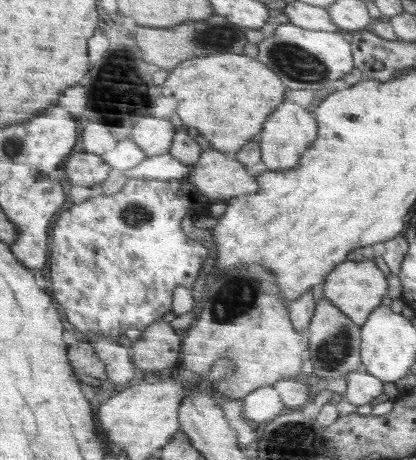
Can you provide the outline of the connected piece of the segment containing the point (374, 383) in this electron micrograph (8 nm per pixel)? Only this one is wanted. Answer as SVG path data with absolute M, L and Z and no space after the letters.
M362 365L346 374L346 382L343 398L356 407L371 403L384 392L384 381L372 376Z

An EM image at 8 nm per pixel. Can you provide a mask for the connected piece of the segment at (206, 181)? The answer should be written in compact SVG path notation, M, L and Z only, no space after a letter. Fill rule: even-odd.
M214 148L204 152L202 158L192 166L191 178L199 186L199 189L214 202L229 203L234 197L259 192L258 179L248 173L244 163L234 158L233 155Z

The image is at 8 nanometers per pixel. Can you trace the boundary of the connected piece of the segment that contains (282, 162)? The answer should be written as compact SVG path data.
M290 98L284 101L284 106L268 118L268 126L264 126L264 134L256 138L261 152L261 161L266 165L267 170L290 170L294 169L302 160L302 156L311 148L311 145L318 140L316 134L316 122L308 114L308 109L296 106Z

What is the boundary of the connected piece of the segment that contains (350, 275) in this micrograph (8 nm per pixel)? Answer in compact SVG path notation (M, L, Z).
M346 260L337 265L323 283L323 298L336 305L342 313L348 315L348 318L360 328L367 322L367 318L371 316L375 308L380 306L384 294L389 292L386 276L374 264L374 260L362 260L361 262Z

